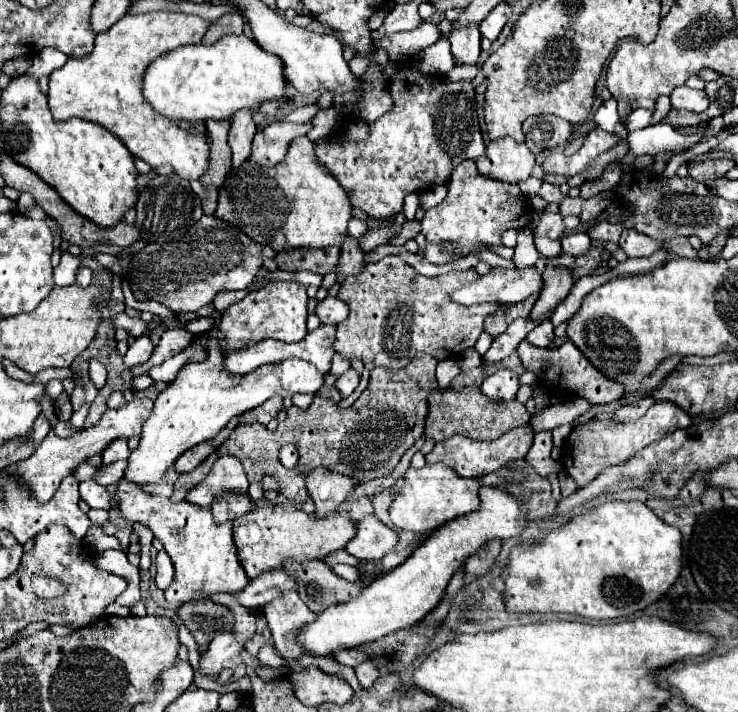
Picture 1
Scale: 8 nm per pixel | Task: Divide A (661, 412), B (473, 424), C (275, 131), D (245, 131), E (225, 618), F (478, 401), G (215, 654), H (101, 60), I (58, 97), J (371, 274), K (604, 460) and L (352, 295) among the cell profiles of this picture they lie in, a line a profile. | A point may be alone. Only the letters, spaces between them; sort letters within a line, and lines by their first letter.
A K
B F
C
D
E
G
H I
J L

